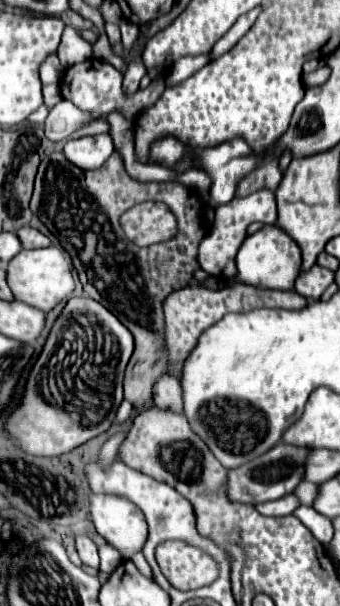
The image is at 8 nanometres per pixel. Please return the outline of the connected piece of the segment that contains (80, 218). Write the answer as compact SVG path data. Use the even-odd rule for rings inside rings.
M115 150L101 166L99 170L87 170L87 176L83 170L79 170L75 164L71 164L63 152L53 152L41 160L39 172L35 176L35 192L31 198L31 210L39 216L39 220L49 228L49 232L61 242L61 246L71 254L73 266L77 268L79 280L83 284L83 294L101 302L105 308L109 308L135 336L135 352L129 360L127 372L125 372L125 400L129 400L135 408L145 408L153 400L153 386L161 374L169 374L169 362L165 362L165 316L163 316L163 302L165 298L177 290L185 288L193 280L193 272L199 268L197 262L197 248L199 242L205 238L207 230L211 230L211 224L207 224L207 218L203 218L207 204L203 202L203 196L195 188L187 188L179 182L137 182L133 180L125 166L121 154ZM141 202L163 202L177 218L177 234L167 240L153 244L151 250L141 248L133 244L121 224L119 218L123 212L133 208Z

